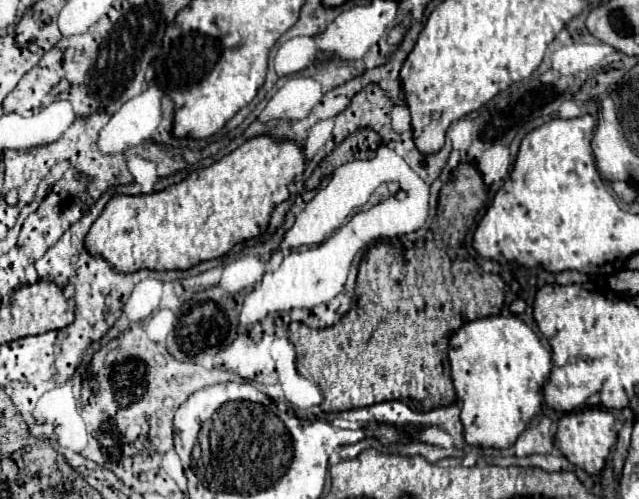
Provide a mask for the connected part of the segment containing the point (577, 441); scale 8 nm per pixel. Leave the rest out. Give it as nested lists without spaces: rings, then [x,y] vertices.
[[[584,410],[578,414],[568,414],[560,420],[558,432],[554,438],[554,446],[578,468],[586,470],[588,474],[596,476],[610,458],[610,452],[616,444],[616,432],[614,432],[616,418],[608,410]]]

